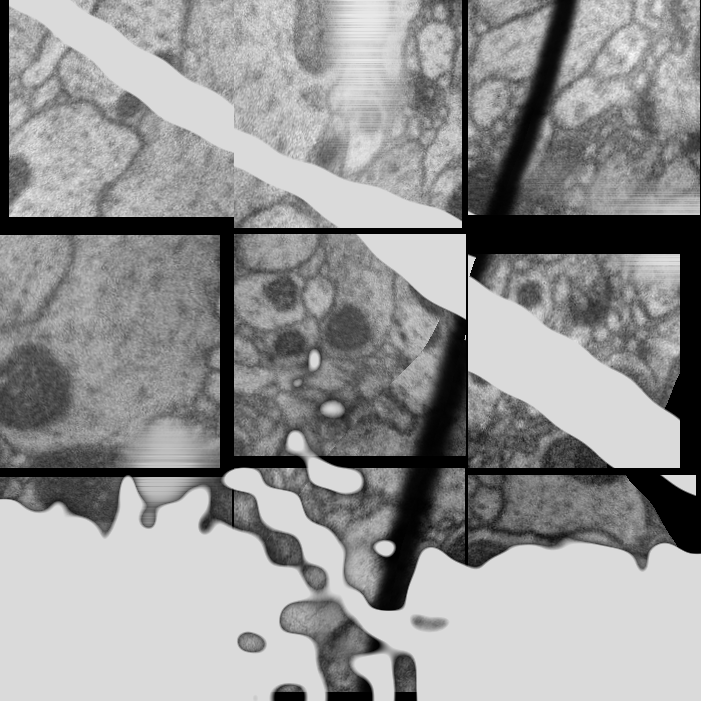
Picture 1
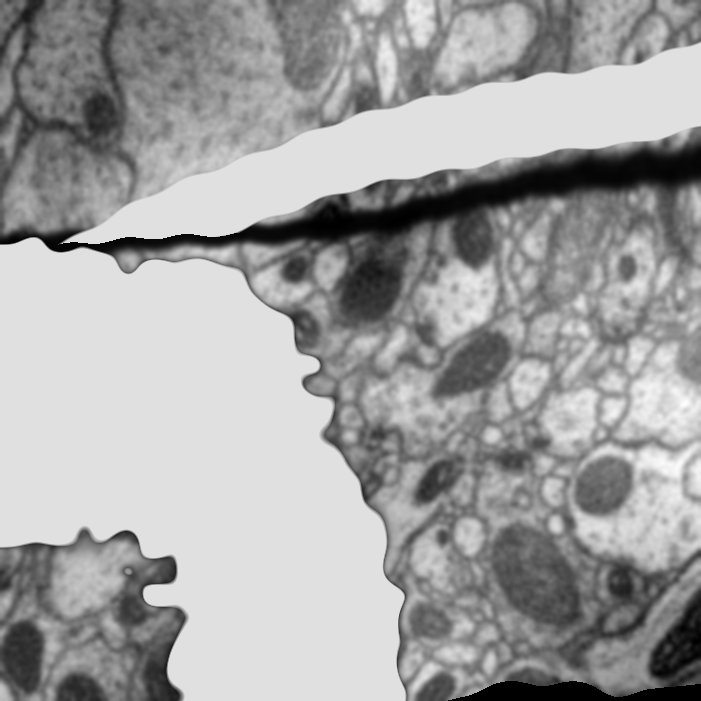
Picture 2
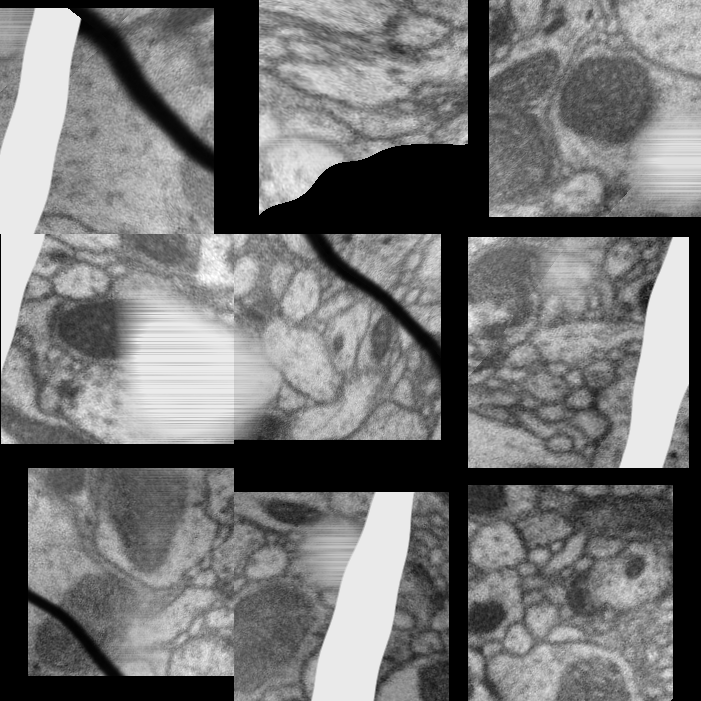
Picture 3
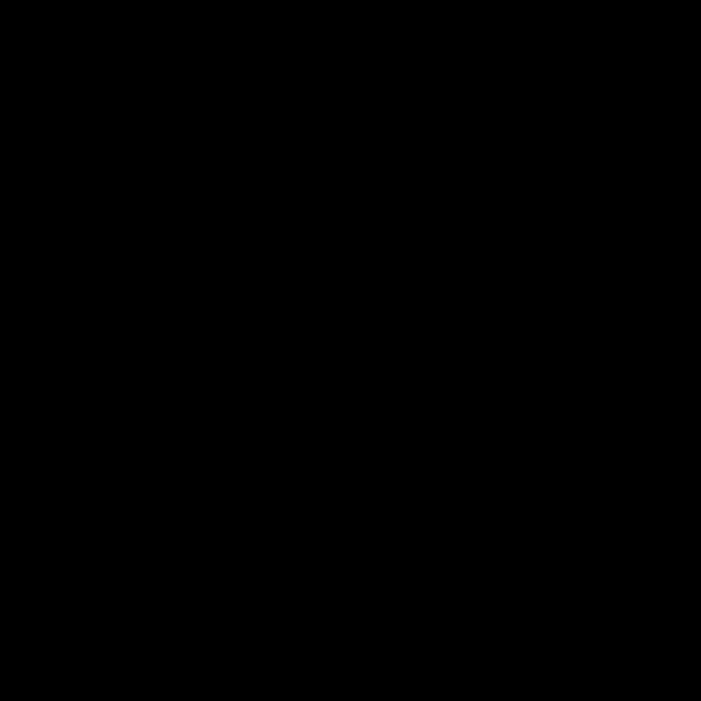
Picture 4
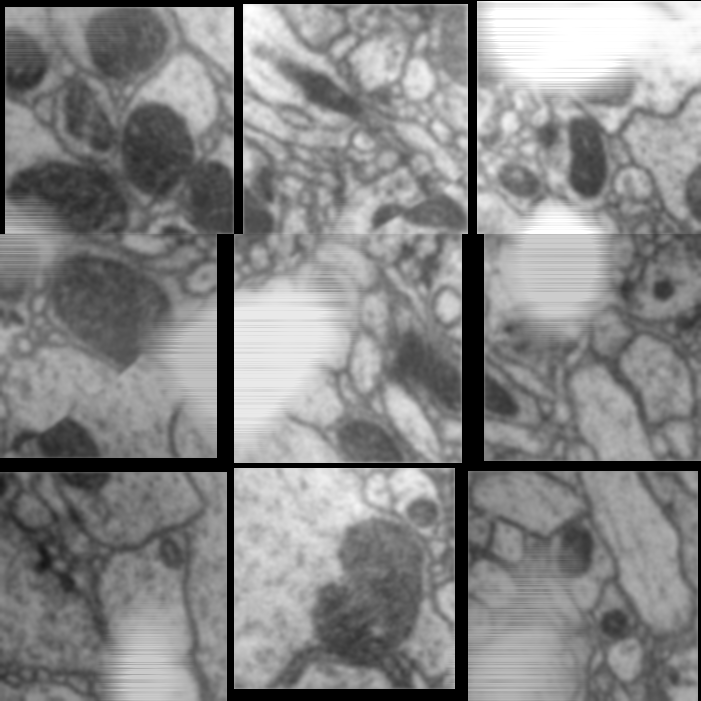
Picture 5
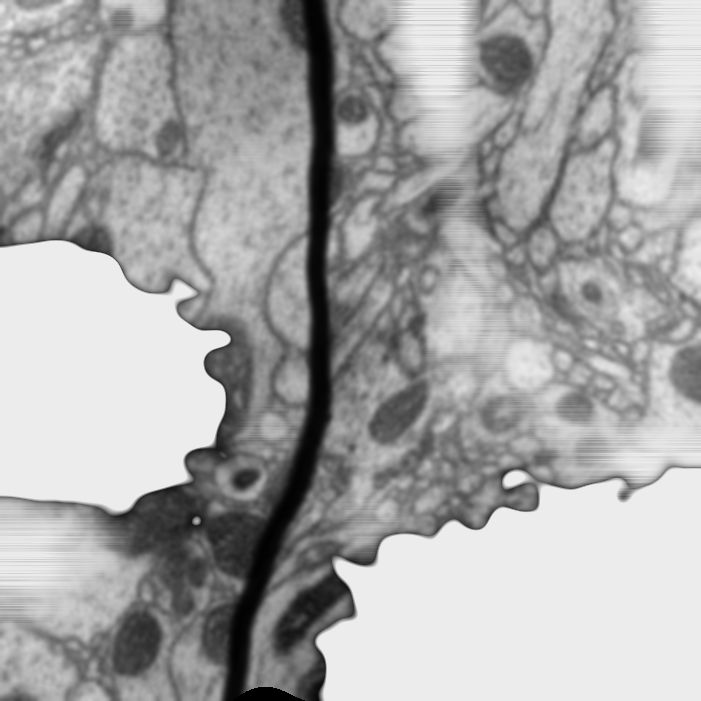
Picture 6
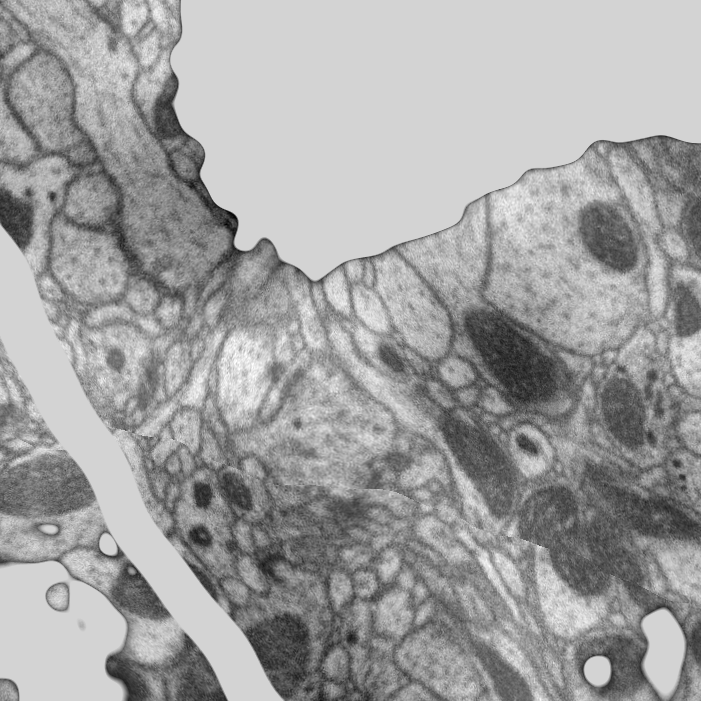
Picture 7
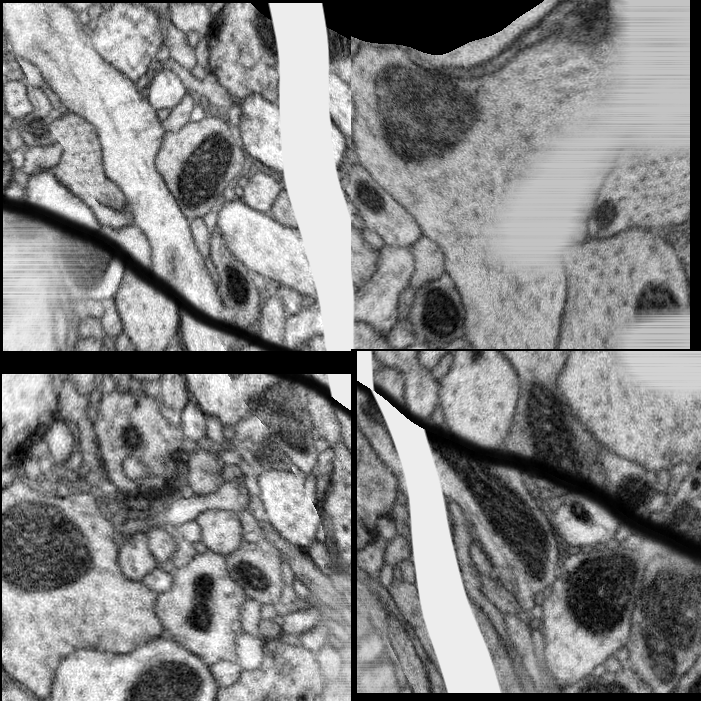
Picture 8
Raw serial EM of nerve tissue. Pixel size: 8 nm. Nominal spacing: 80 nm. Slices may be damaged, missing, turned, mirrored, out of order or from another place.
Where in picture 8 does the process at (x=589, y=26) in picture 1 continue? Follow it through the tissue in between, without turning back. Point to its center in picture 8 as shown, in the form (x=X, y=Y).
(x=71, y=144)

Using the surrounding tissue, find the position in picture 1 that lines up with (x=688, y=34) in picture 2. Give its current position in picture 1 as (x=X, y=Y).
(x=665, y=47)

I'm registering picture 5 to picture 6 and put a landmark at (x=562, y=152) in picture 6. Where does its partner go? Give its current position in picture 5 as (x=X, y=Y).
(x=633, y=416)

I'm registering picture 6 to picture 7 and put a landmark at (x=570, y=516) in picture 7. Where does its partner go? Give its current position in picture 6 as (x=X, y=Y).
(x=207, y=529)

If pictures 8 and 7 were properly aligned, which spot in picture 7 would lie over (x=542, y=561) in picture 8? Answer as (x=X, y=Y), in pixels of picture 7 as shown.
(x=505, y=494)

